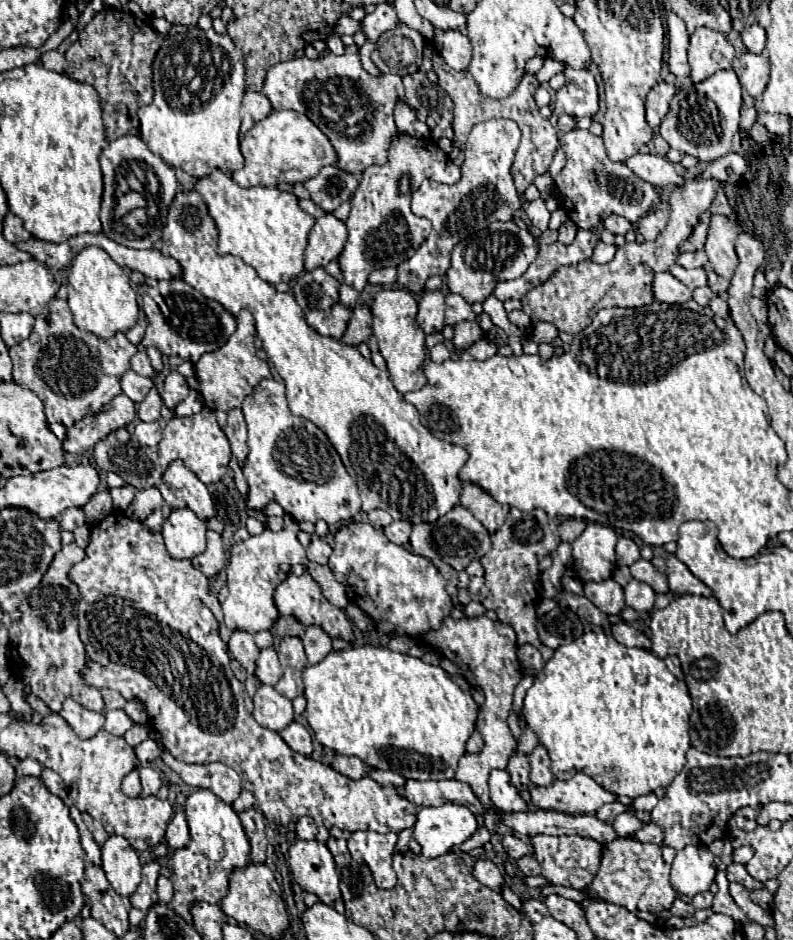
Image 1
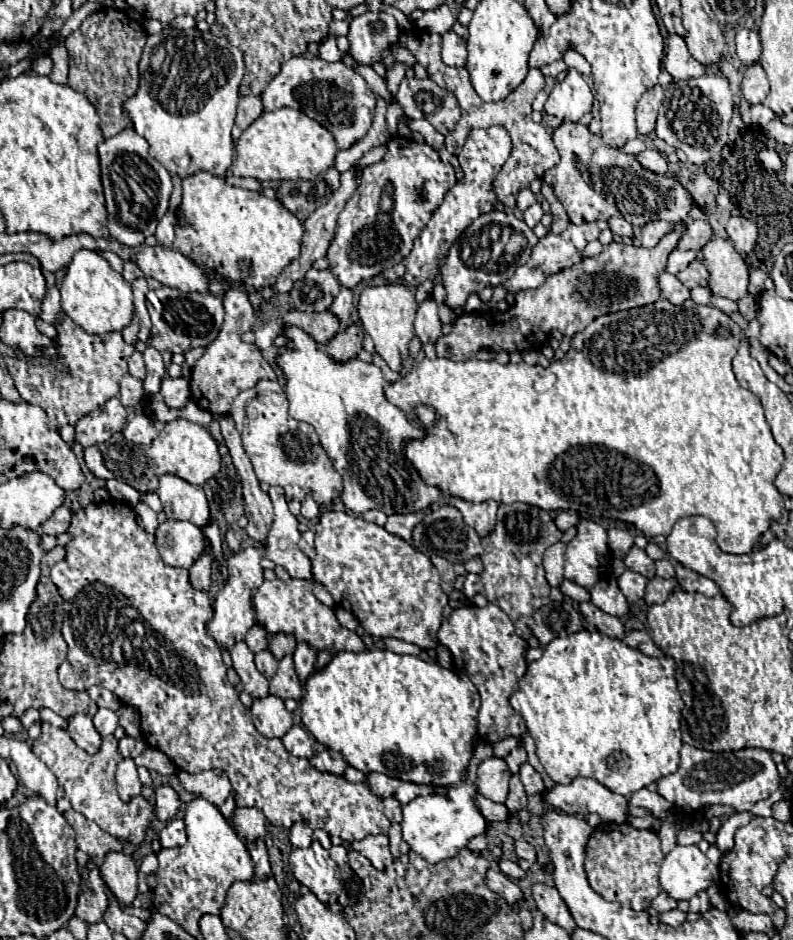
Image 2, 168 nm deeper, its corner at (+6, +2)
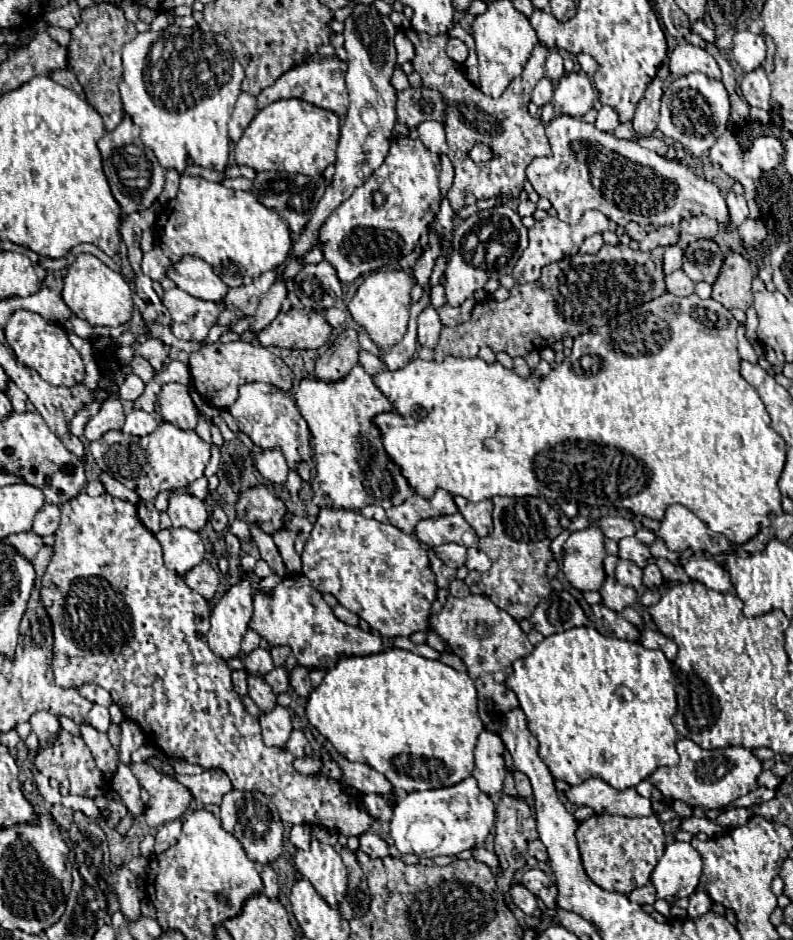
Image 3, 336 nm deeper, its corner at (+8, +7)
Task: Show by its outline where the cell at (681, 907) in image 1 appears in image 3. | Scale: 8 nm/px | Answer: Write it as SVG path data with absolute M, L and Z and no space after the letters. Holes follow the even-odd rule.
M649 883L649 885L643 885L643 887L637 887L637 889L633 889L629 895L629 901L633 901L633 903L639 903L639 905L645 905L645 903L649 903L649 905L653 905L655 903L655 887Z

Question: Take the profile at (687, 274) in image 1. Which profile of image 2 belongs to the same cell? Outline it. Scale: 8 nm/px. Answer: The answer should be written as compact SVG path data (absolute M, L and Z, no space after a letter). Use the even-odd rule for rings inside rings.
M693 260L685 270L681 270L677 274L677 278L679 278L679 282L683 282L691 290L691 288L697 288L697 286L707 286L709 272L705 270L701 260Z

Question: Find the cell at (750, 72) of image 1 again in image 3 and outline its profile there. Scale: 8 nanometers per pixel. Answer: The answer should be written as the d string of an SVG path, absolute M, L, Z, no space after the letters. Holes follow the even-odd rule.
M761 67L743 77L741 91L743 91L743 97L747 99L747 103L751 107L759 107L759 109L765 109L765 111L771 109L771 105L769 105L771 85L769 85L769 79L767 79L767 75Z

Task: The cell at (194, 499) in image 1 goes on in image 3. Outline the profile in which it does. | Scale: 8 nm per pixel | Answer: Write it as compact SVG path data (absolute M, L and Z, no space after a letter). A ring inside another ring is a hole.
M183 489L175 491L173 497L169 499L167 513L173 521L173 527L187 527L191 531L201 531L207 523L205 503L197 497L187 495Z

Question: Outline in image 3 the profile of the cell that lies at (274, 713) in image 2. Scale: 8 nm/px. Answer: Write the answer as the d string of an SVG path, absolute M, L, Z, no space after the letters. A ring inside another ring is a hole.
M275 707L271 713L261 715L261 729L263 729L263 743L269 747L285 747L293 727L291 717L285 707Z

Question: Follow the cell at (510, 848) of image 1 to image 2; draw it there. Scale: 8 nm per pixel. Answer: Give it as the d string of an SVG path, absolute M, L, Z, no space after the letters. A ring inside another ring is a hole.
M517 840L517 842L513 844L513 848L515 848L517 858L525 858L527 862L535 862L535 850L533 850L533 846L527 844L525 840Z

